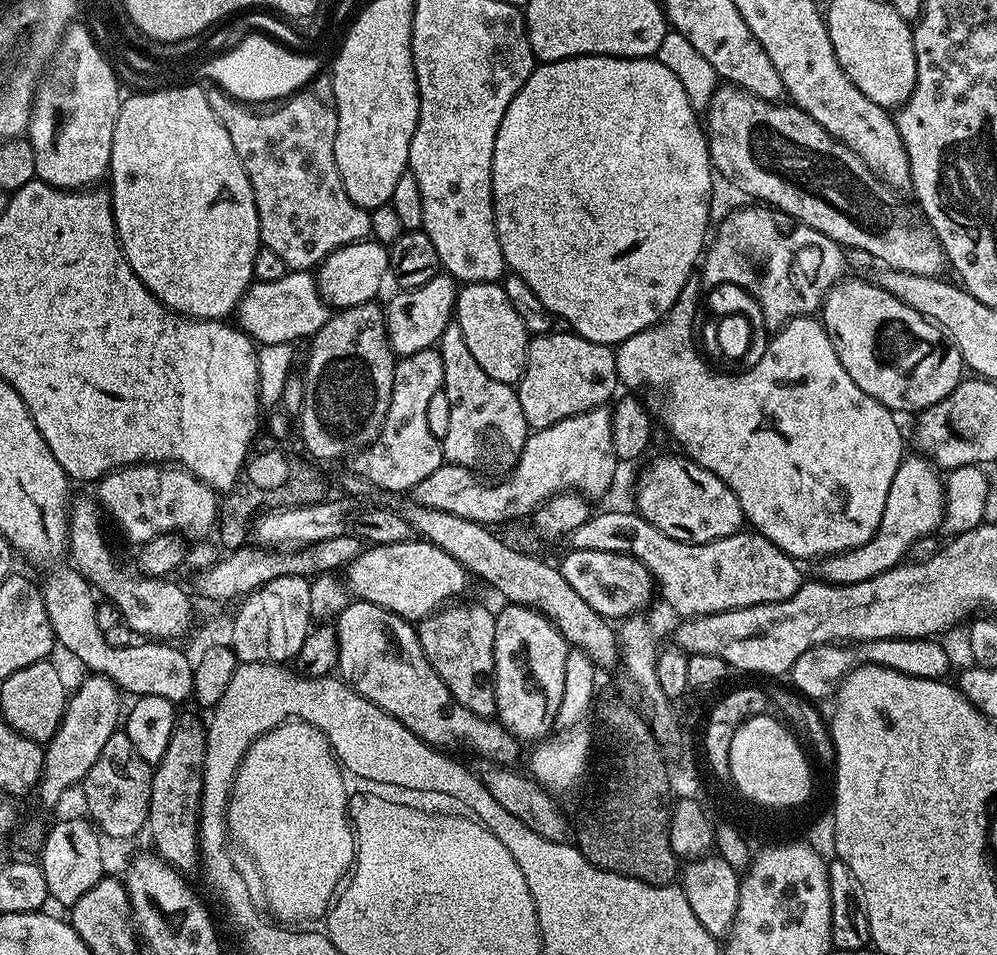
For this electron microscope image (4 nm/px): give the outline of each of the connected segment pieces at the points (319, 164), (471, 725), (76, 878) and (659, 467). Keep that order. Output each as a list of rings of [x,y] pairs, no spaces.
[[[209,83],[204,88],[204,93],[206,102],[210,102],[210,110],[218,114],[218,122],[226,126],[230,142],[234,142],[234,154],[238,154],[242,170],[246,170],[246,178],[250,178],[258,210],[261,245],[281,256],[288,269],[294,272],[315,269],[330,253],[340,247],[371,237],[371,211],[353,202],[350,194],[346,194],[346,186],[342,186],[342,174],[334,158],[338,118],[333,105],[318,102],[318,98],[304,90],[271,106],[265,106],[260,102],[237,100],[219,84]]]
[[[356,598],[346,606],[346,610],[342,610],[336,617],[334,627],[338,638],[336,666],[339,679],[343,680],[345,684],[349,684],[358,694],[362,694],[362,698],[374,702],[374,706],[378,706],[389,712],[394,718],[398,718],[398,722],[406,725],[418,739],[424,740],[434,748],[452,750],[448,748],[468,747],[470,751],[485,756],[485,761],[494,764],[512,766],[517,763],[515,760],[520,756],[521,741],[517,740],[503,724],[495,719],[474,714],[470,710],[466,710],[466,706],[456,702],[454,694],[450,694],[446,682],[442,682],[442,678],[438,678],[434,666],[430,666],[430,662],[422,650],[422,642],[418,638],[416,628],[409,621],[403,620],[401,616],[382,606],[374,606],[374,602]]]
[[[87,819],[59,820],[47,829],[44,843],[39,845],[38,863],[46,878],[49,897],[64,906],[70,906],[90,890],[90,886],[103,880],[105,872],[101,863],[99,842],[101,835]]]
[[[683,454],[660,456],[636,484],[635,511],[662,534],[687,544],[705,544],[741,531],[746,521],[738,498],[710,470],[698,466]]]

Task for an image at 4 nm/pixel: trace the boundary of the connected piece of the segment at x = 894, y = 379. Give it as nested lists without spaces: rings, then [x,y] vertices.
[[[848,279],[837,280],[828,291],[822,323],[838,362],[854,378],[854,386],[882,402],[893,414],[919,414],[934,402],[942,402],[959,386],[965,371],[964,359],[951,340],[933,320],[910,310],[906,302],[894,298],[879,283]]]

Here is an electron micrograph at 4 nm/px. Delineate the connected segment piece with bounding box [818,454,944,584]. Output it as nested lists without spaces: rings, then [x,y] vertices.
[[[919,454],[905,455],[898,466],[898,474],[894,474],[894,482],[890,482],[886,510],[870,542],[848,552],[825,555],[821,559],[824,561],[820,564],[819,579],[825,584],[857,584],[895,568],[909,555],[914,542],[918,542],[924,536],[933,535],[936,532],[935,528],[941,527],[943,518],[944,480],[941,473],[929,459]]]

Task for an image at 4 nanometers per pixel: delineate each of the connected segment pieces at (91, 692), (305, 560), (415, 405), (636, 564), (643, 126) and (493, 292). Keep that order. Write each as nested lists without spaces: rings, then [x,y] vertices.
[[[88,674],[82,684],[69,695],[60,728],[52,735],[52,739],[47,741],[44,750],[44,778],[40,782],[38,797],[40,796],[41,802],[47,807],[46,809],[52,810],[58,802],[58,798],[66,790],[77,787],[83,781],[84,775],[90,770],[90,766],[94,766],[94,762],[98,762],[98,754],[102,754],[102,746],[106,746],[110,734],[117,732],[118,725],[121,723],[120,699],[122,699],[122,693],[116,687],[116,683],[109,676],[97,674]]]
[[[355,534],[326,538],[326,542],[306,544],[303,548],[295,550],[265,550],[260,546],[245,546],[217,560],[207,571],[201,571],[195,577],[197,580],[194,588],[197,593],[208,595],[214,600],[227,602],[231,596],[243,597],[279,576],[294,575],[311,578],[347,569],[348,565],[354,562],[354,558],[364,553],[365,547],[365,541]]]
[[[436,348],[418,350],[418,354],[399,357],[386,422],[379,438],[370,447],[351,457],[351,471],[374,482],[374,486],[378,486],[384,494],[411,493],[412,488],[422,482],[422,478],[434,474],[434,470],[445,463],[444,449],[441,437],[430,434],[430,426],[426,422],[426,405],[430,403],[430,398],[434,398],[434,394],[442,391],[443,386],[442,358]]]
[[[572,550],[569,553],[564,561],[559,561],[561,574],[588,605],[594,606],[594,610],[609,621],[619,622],[643,613],[652,596],[654,600],[654,581],[650,570],[646,570],[646,566],[633,556],[602,550]]]
[[[575,56],[565,60],[540,62],[532,69],[530,78],[526,78],[522,90],[518,90],[518,94],[514,94],[514,102],[510,102],[510,106],[506,106],[506,114],[502,114],[502,126],[498,126],[498,138],[494,138],[494,162],[492,163],[492,205],[494,206],[498,246],[502,246],[504,263],[510,269],[511,275],[522,278],[522,282],[526,282],[526,286],[530,286],[530,290],[534,290],[534,294],[538,294],[538,298],[542,298],[542,306],[546,306],[546,310],[550,310],[553,317],[560,319],[561,316],[568,323],[565,325],[577,336],[586,338],[590,342],[618,346],[626,338],[652,327],[653,324],[659,324],[674,306],[678,294],[682,294],[686,282],[693,279],[692,271],[695,268],[697,271],[702,260],[702,253],[706,248],[706,241],[710,236],[708,215],[712,212],[712,176],[714,177],[712,159],[708,153],[708,137],[701,121],[700,124],[696,121],[696,116],[698,116],[697,109],[693,108],[690,98],[686,98],[686,90],[682,90],[682,82],[678,82],[678,77],[670,70],[666,70],[666,66],[662,66],[662,62],[655,58],[635,60],[617,56]]]
[[[503,283],[463,285],[456,293],[454,323],[462,326],[462,335],[466,338],[470,354],[474,354],[474,362],[478,362],[478,366],[482,366],[482,370],[486,370],[490,378],[513,386],[520,383],[528,357],[530,333],[526,330],[526,326],[522,326],[522,318],[518,318],[514,306],[510,306],[510,298],[506,298]]]

